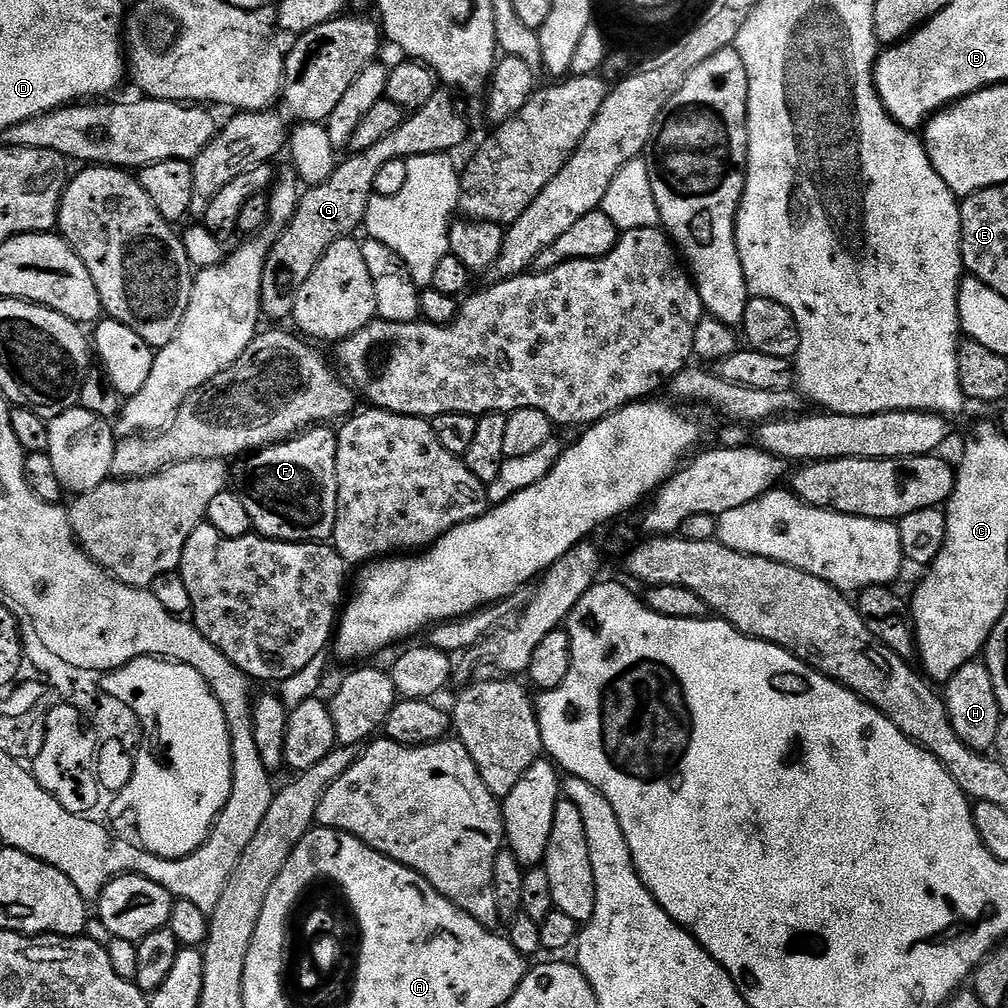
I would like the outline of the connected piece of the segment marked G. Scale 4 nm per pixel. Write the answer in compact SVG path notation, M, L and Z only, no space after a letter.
M437 90L434 98L426 102L426 106L417 112L405 115L402 126L394 130L382 142L370 146L370 150L352 152L337 163L334 174L326 178L326 182L313 184L301 195L292 220L273 239L272 249L268 251L266 266L262 274L262 294L260 310L265 317L272 320L292 320L294 302L298 298L298 290L302 290L302 282L314 274L314 266L322 262L322 254L330 250L330 246L338 239L348 238L352 232L364 223L364 215L368 209L368 200L373 196L374 178L378 178L378 170L386 166L386 162L404 160L409 156L422 154L455 153L455 148L464 144L468 136L468 120L460 109L460 104L448 90Z

